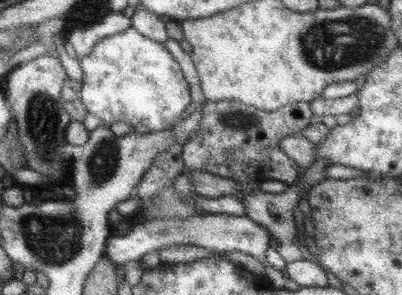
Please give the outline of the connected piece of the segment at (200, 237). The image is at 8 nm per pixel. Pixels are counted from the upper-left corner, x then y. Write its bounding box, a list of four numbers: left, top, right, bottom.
[105,213,271,266]

